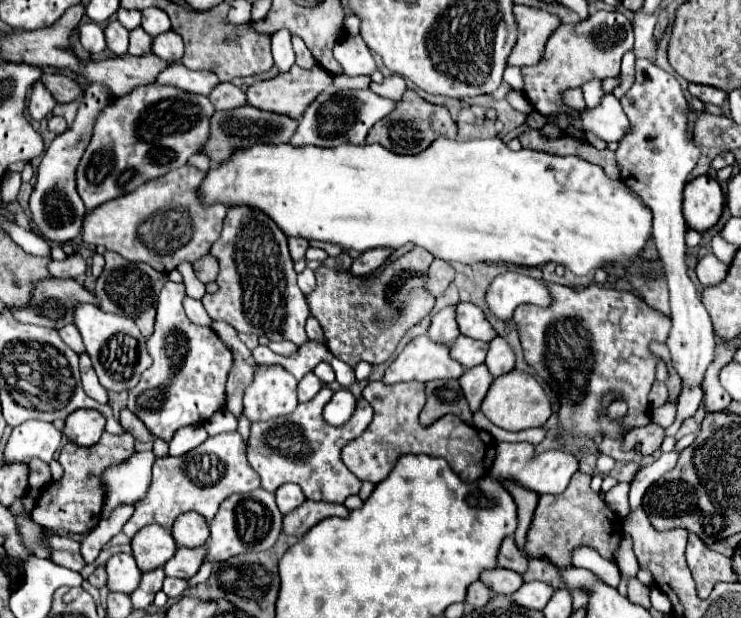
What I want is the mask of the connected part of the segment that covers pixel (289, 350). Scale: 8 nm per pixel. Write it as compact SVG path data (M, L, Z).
M282 341L282 343L270 343L268 347L270 347L274 353L284 355L284 357L292 357L292 355L296 355L296 353L298 353L298 347L296 347L294 343L290 343L290 341Z

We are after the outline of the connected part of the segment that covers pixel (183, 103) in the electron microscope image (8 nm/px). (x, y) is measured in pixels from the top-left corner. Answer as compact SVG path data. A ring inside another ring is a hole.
M160 85L136 87L130 95L110 101L96 117L92 139L76 169L76 187L86 209L132 193L150 179L186 165L188 157L204 145L212 113L208 97ZM92 155L100 157L92 159Z

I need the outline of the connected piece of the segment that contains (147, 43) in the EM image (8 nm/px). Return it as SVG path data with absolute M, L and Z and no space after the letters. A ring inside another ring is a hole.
M132 29L130 31L130 49L128 53L130 55L146 55L152 51L152 37L142 29Z

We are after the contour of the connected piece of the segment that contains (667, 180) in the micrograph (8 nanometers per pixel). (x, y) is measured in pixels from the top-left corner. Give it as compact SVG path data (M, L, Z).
M636 59L636 81L628 93L620 99L620 105L630 121L630 129L622 141L618 141L616 161L620 167L620 179L642 197L642 201L654 213L652 237L664 265L664 275L670 289L672 331L666 341L672 365L688 385L700 385L704 371L714 359L716 335L712 331L710 315L702 305L694 283L686 273L686 221L682 217L682 193L688 175L698 163L700 147L688 129L688 101L676 77L660 69L650 59Z

